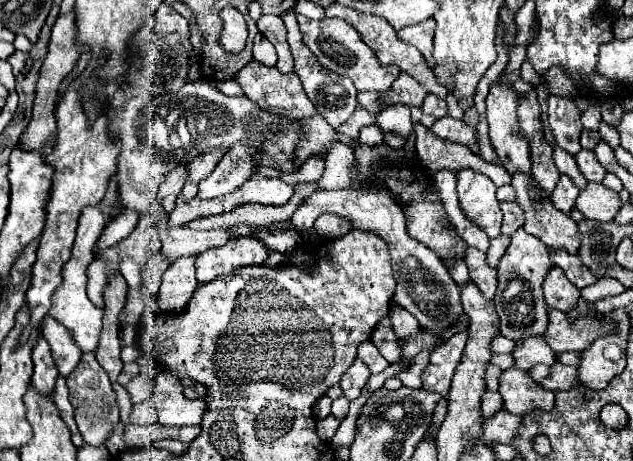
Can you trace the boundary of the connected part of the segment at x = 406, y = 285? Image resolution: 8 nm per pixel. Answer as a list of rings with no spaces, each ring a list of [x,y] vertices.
[[[375,187],[375,191],[351,191],[351,189],[339,189],[339,191],[315,191],[309,197],[303,199],[303,203],[293,213],[291,221],[297,227],[297,231],[309,231],[315,219],[323,213],[333,213],[343,219],[347,219],[353,229],[371,231],[379,235],[391,253],[391,267],[397,281],[395,301],[399,307],[407,309],[417,321],[419,327],[425,331],[431,331],[435,335],[441,335],[447,327],[457,323],[459,315],[463,313],[461,305],[461,287],[451,279],[445,263],[423,243],[415,243],[407,235],[405,219],[401,207],[393,201],[393,195],[387,193],[387,189]]]

